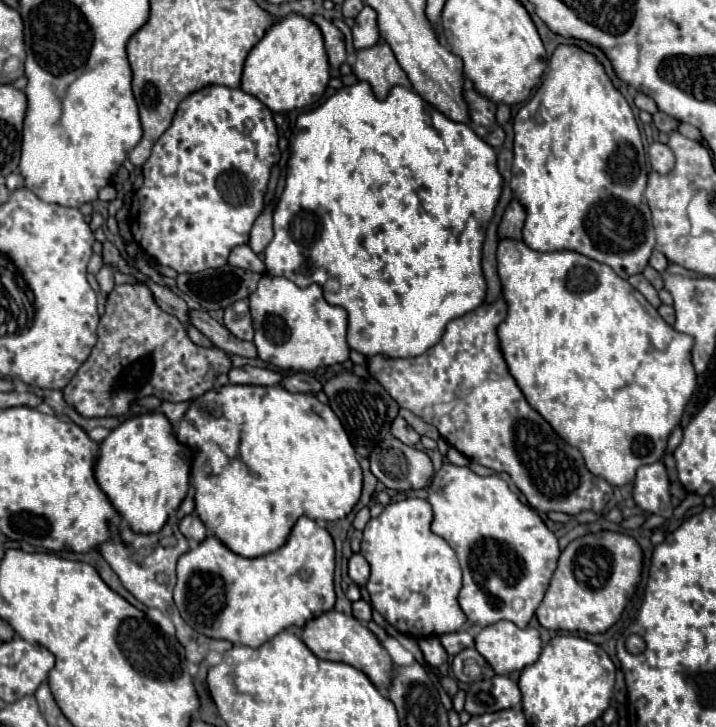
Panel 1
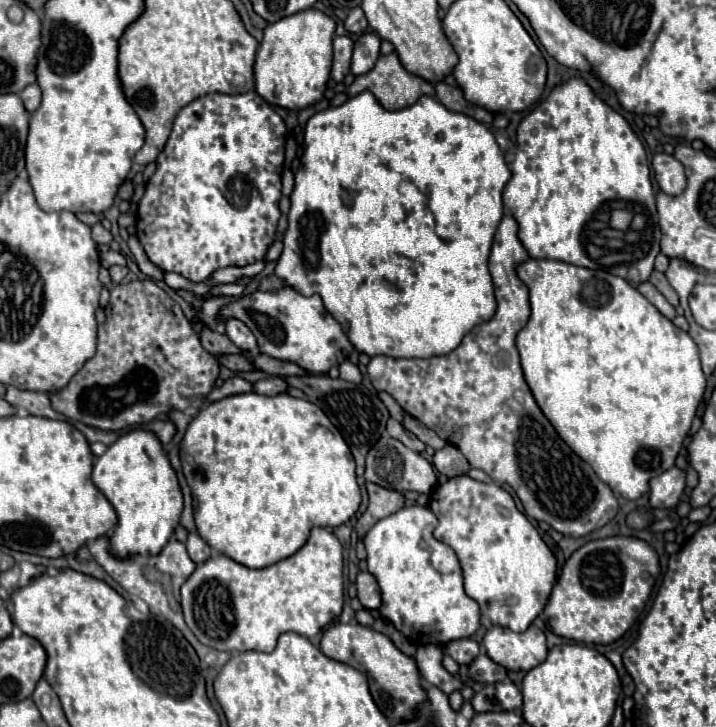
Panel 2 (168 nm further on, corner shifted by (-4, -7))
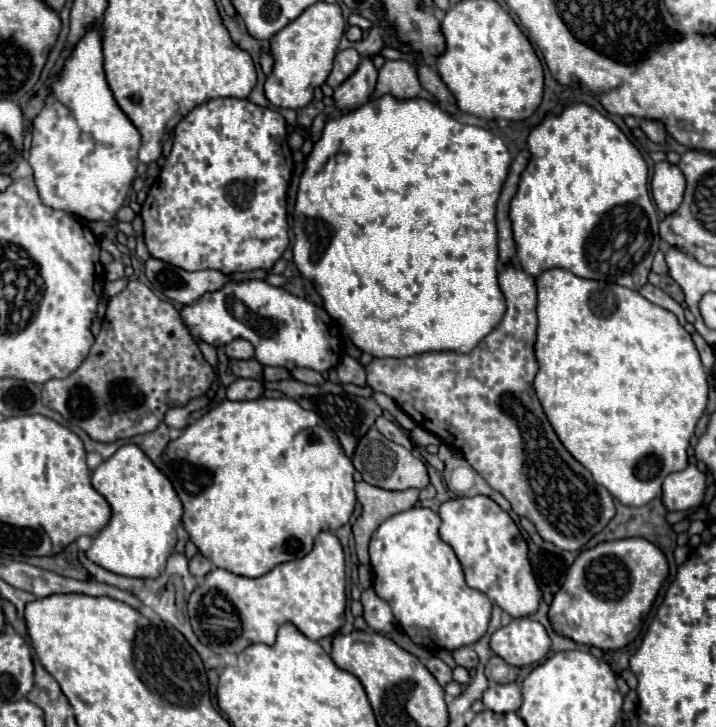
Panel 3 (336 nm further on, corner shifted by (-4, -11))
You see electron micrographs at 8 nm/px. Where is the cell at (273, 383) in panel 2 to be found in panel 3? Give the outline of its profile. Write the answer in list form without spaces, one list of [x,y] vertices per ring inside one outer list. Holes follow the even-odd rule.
[[[237,378],[227,386],[227,398],[229,400],[255,400],[261,398],[263,386],[257,380],[241,380]]]

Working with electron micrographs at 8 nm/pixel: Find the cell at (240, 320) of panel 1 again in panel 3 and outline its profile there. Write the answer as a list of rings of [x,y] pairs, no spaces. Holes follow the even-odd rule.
[[[237,338],[225,346],[225,354],[229,360],[249,360],[249,358],[253,358],[253,352],[255,352],[253,344],[247,340],[241,340],[241,338]]]

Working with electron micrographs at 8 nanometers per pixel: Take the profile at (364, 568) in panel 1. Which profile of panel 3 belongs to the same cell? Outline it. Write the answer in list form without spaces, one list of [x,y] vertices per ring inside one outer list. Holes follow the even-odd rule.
[[[367,588],[363,590],[361,594],[361,604],[365,608],[363,612],[363,618],[367,622],[367,626],[373,630],[373,632],[379,632],[379,634],[387,634],[391,632],[397,622],[393,620],[393,612],[391,612],[391,606],[385,604],[385,600],[381,600],[373,588]]]

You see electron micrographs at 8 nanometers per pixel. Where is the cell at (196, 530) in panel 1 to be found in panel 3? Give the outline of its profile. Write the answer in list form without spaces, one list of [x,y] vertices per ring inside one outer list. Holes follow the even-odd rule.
[[[197,554],[197,556],[193,556],[193,558],[189,560],[189,570],[191,570],[191,574],[193,574],[195,578],[205,578],[205,576],[213,570],[213,564],[211,564],[205,556]]]

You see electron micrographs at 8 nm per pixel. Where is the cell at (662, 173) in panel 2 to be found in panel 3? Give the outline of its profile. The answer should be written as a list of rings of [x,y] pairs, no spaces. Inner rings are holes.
[[[667,160],[655,164],[651,192],[661,212],[673,214],[683,202],[683,190],[685,190],[685,176],[677,166],[669,164]]]

